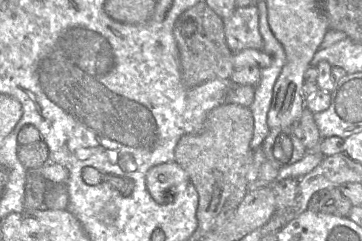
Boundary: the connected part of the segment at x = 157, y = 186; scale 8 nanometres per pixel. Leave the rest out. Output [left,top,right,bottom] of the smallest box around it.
[145,161,190,204]

